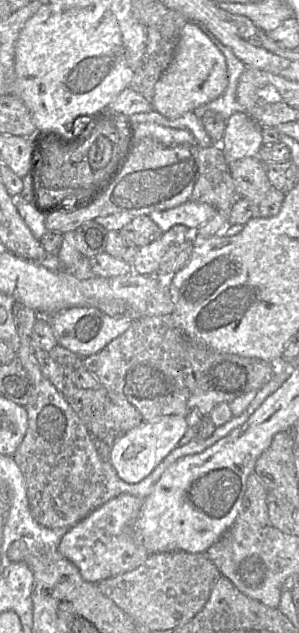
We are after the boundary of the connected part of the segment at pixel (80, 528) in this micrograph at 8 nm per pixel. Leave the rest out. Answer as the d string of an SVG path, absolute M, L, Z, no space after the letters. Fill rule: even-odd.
M130 494L112 498L70 528L61 538L57 551L78 568L87 582L98 583L134 570L151 555L133 526L142 504L143 499Z

